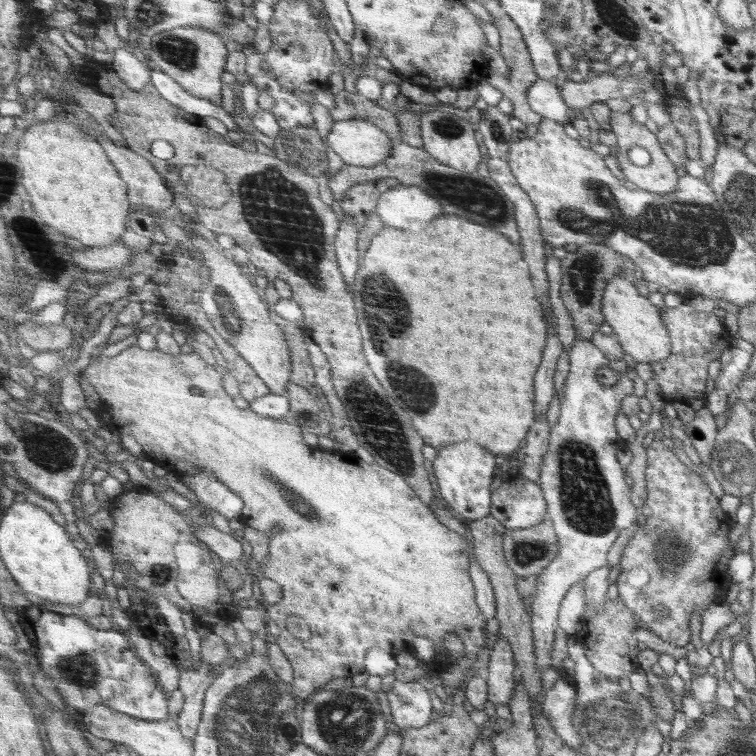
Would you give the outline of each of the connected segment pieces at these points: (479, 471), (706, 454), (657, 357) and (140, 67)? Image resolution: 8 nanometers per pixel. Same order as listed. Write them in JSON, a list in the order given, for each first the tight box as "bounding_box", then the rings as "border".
[{"bounding_box":[432,442,494,523],"border":[[[458,442],[438,450],[432,462],[434,476],[438,482],[438,492],[446,500],[447,508],[465,523],[491,514],[492,476],[494,476],[494,456],[486,452],[476,442]]]},{"bounding_box":[683,407,718,466],"border":[[[703,407],[697,412],[694,421],[688,427],[683,427],[683,430],[690,439],[690,444],[700,456],[702,464],[710,466],[718,430],[715,418],[710,413],[710,410]]]},{"bounding_box":[604,277,672,363],"border":[[[622,277],[605,282],[604,317],[626,356],[633,363],[664,361],[672,352],[672,339],[661,321],[660,309],[652,306],[644,296],[640,296],[636,288],[630,282],[622,280]]]},{"bounding_box":[113,46,153,90],"border":[[[127,46],[116,52],[113,68],[121,79],[134,90],[142,90],[152,83],[153,64],[149,60],[146,62],[138,60]]]}]

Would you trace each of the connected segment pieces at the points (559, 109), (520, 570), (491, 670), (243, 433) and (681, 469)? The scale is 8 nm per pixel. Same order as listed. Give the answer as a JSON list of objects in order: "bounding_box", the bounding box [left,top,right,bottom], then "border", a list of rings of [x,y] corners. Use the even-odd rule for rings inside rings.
[{"bounding_box":[527,78,571,124],"border":[[[538,78],[527,90],[527,101],[530,108],[543,118],[562,124],[569,123],[571,109],[566,106],[560,88],[555,85],[555,82]]]},{"bounding_box":[502,518,558,578],"border":[[[549,518],[527,528],[505,530],[502,545],[507,565],[519,578],[540,574],[558,552],[558,537]]]},{"bounding_box":[487,636,514,706],"border":[[[504,636],[494,638],[495,645],[490,650],[491,657],[488,665],[487,682],[487,702],[493,706],[497,704],[508,705],[513,698],[512,688],[514,688],[514,660],[512,660],[513,648]]]},{"bounding_box":[83,345,486,701],"border":[[[138,345],[128,347],[114,357],[100,356],[96,360],[90,362],[83,372],[84,378],[88,379],[94,387],[98,396],[101,396],[101,406],[96,414],[103,416],[108,428],[116,432],[121,438],[126,434],[132,434],[138,444],[142,446],[142,455],[150,459],[156,465],[160,465],[169,471],[172,471],[178,477],[185,477],[188,474],[198,474],[200,470],[208,470],[210,474],[214,474],[218,481],[225,484],[232,492],[235,492],[243,500],[243,509],[241,510],[242,520],[252,524],[254,530],[263,532],[270,536],[269,556],[265,562],[266,566],[261,566],[262,574],[281,584],[283,597],[279,603],[269,605],[267,610],[267,619],[276,624],[280,628],[280,634],[276,639],[277,645],[281,651],[289,659],[293,668],[293,680],[290,683],[292,691],[302,701],[308,699],[318,688],[329,685],[335,680],[341,678],[351,678],[360,674],[365,670],[364,658],[366,652],[374,646],[386,650],[393,655],[408,652],[415,655],[415,638],[425,636],[430,642],[433,642],[435,648],[435,656],[430,661],[424,661],[424,664],[431,668],[431,662],[435,663],[435,668],[440,675],[433,674],[434,681],[439,686],[444,686],[450,692],[453,688],[460,688],[468,668],[478,660],[480,650],[486,648],[486,636],[484,636],[484,614],[481,607],[477,605],[476,587],[473,585],[471,576],[468,576],[468,566],[471,565],[468,560],[468,542],[452,532],[446,525],[442,525],[435,517],[425,503],[420,502],[416,498],[416,491],[398,474],[380,467],[378,464],[366,464],[362,460],[358,460],[350,452],[341,452],[340,450],[332,450],[332,452],[321,451],[310,446],[310,442],[306,442],[304,438],[304,430],[302,426],[295,424],[286,419],[263,418],[262,415],[256,414],[248,408],[242,410],[243,404],[239,399],[230,396],[222,390],[220,386],[220,376],[216,376],[216,372],[198,372],[198,358],[194,358],[194,354],[190,353],[174,356],[164,352],[160,348],[151,351],[144,350]],[[275,526],[281,526],[282,530],[279,533],[275,532]],[[288,616],[299,616],[303,618],[310,628],[312,636],[307,640],[301,640],[294,637],[288,629],[286,629],[286,618]],[[453,632],[458,635],[460,640],[463,640],[464,656],[461,658],[451,657],[448,650],[444,646],[443,640],[446,634]]]},{"bounding_box":[615,442,739,648],"border":[[[659,442],[646,449],[647,499],[642,507],[638,507],[641,525],[635,528],[632,540],[622,552],[621,571],[615,585],[624,606],[635,614],[639,628],[652,630],[658,638],[675,647],[690,648],[690,642],[698,638],[698,634],[694,634],[694,614],[702,615],[713,604],[724,602],[732,582],[730,561],[739,550],[734,548],[734,542],[730,542],[730,530],[736,522],[722,509],[722,497],[714,494],[714,486],[710,486],[710,482],[694,470],[695,466],[690,466],[690,462],[682,458],[682,454],[678,454],[680,451],[680,448],[675,449],[675,445]],[[659,604],[667,609],[663,617],[657,617],[655,613]]]}]

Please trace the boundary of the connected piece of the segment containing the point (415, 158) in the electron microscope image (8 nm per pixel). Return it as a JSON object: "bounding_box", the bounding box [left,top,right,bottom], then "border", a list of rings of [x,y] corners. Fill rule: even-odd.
{"bounding_box":[328,142,521,242],"border":[[[398,142],[391,149],[391,156],[384,162],[374,166],[352,166],[345,164],[338,172],[328,175],[328,188],[334,195],[333,206],[340,211],[342,198],[347,190],[367,180],[396,178],[404,186],[419,186],[427,191],[434,199],[442,198],[442,206],[446,206],[446,214],[456,214],[462,218],[474,218],[474,222],[482,222],[482,226],[490,226],[492,230],[514,238],[514,242],[521,242],[519,228],[514,216],[514,205],[500,190],[500,187],[490,177],[479,176],[477,171],[472,174],[458,170],[450,165],[436,160],[423,147],[415,147]]]}

